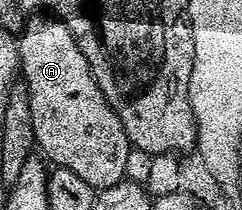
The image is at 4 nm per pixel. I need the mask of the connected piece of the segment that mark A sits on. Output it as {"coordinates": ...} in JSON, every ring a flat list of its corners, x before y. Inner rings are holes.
{"coordinates":[[35,16,24,25,17,41,38,153,52,167,69,168,97,192,124,181,125,160,133,147,67,25,54,16]]}

